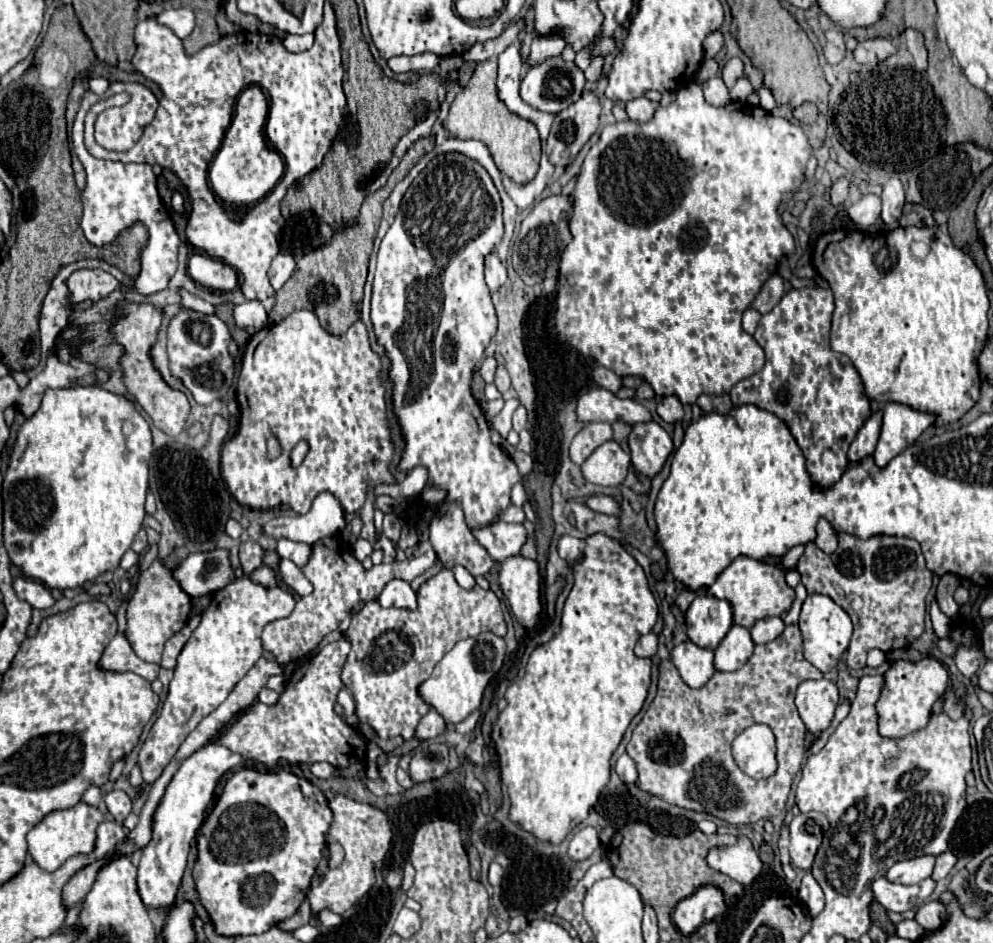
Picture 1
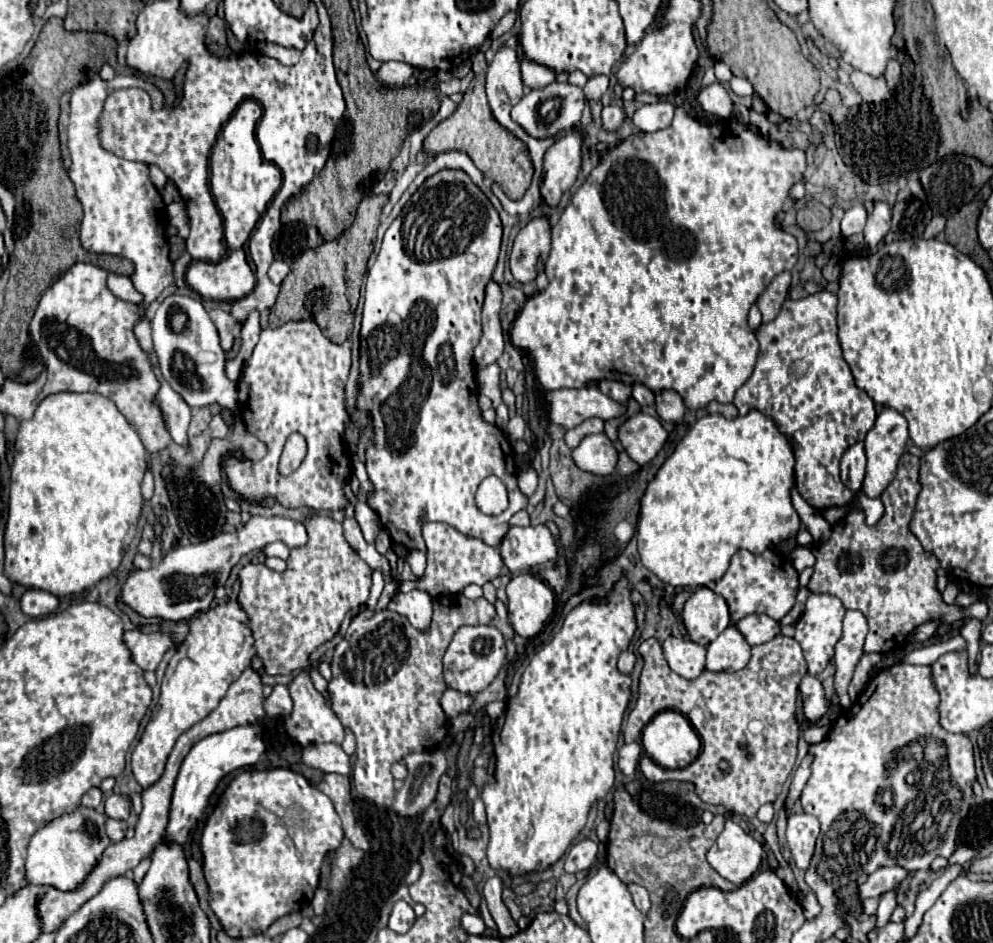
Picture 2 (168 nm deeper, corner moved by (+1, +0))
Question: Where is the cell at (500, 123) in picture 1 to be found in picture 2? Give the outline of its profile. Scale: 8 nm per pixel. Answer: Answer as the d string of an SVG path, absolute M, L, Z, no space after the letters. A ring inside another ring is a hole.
M483 52L473 54L471 62L473 62L475 76L473 76L467 92L463 94L461 104L449 118L439 122L431 130L423 148L433 154L441 154L447 150L467 152L471 156L471 160L475 162L475 166L487 178L501 184L503 192L509 198L517 200L525 194L525 190L529 188L531 178L533 178L533 164L529 160L529 150L525 148L525 144L521 144L521 140L517 140L517 136L513 136L513 132L505 132L505 128L501 128L501 124L497 124L497 120L493 120L493 112L491 112L487 96L485 96L485 72L489 66L485 62Z

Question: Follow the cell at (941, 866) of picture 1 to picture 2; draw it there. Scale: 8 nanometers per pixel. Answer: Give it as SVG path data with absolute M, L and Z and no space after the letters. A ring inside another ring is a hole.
M959 846L953 856L949 856L949 864L965 864L977 850L969 848L969 846Z

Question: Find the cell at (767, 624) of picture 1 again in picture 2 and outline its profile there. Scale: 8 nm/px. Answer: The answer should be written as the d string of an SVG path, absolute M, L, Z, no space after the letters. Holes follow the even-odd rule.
M751 614L751 616L745 616L743 620L739 620L735 624L739 628L739 632L745 636L745 640L751 644L751 646L757 646L757 644L765 644L769 642L771 638L775 638L779 634L779 624L765 616L765 614Z

